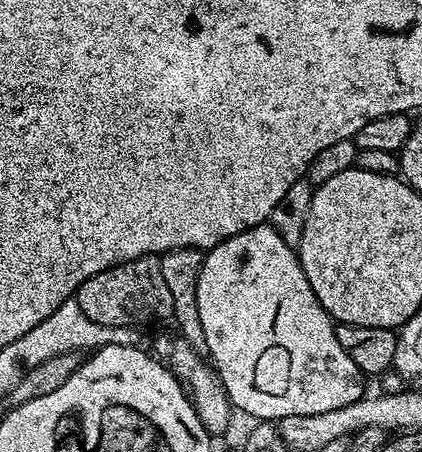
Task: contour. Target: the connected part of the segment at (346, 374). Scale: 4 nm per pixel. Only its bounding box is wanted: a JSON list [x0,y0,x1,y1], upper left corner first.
[198,224,365,420]

